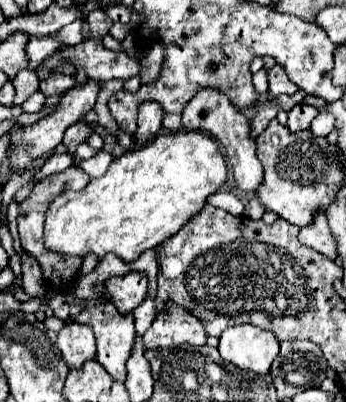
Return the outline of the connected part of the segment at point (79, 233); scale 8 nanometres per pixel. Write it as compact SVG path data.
M175 131L157 135L149 145L123 153L113 159L109 171L103 177L91 179L83 191L61 193L47 211L45 221L45 245L51 251L83 257L93 251L99 257L115 253L123 261L135 261L143 251L157 247L171 235L175 235L185 223L199 215L207 197L217 193L227 181L227 165L223 153L213 137L199 131Z

